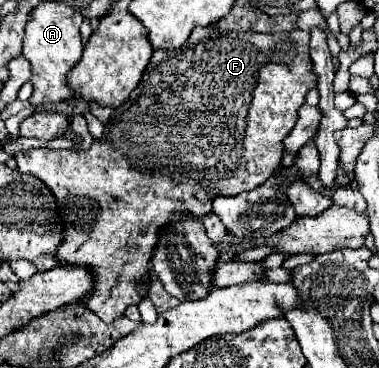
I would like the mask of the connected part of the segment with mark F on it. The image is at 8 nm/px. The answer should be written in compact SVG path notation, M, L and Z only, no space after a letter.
M215 26L207 28L195 28L193 36L189 38L189 44L181 46L179 50L165 52L165 50L155 50L137 88L131 92L131 96L125 102L127 110L115 108L111 118L105 124L103 136L93 140L89 150L73 152L73 150L49 150L49 148L37 148L37 150L27 150L27 152L17 152L17 168L23 174L31 174L39 178L55 196L57 210L61 220L65 220L63 228L63 240L57 246L57 258L61 264L75 264L75 266L85 266L87 270L93 272L93 288L87 294L81 304L97 314L105 324L111 324L115 318L123 316L125 308L131 304L139 304L141 298L147 296L149 284L151 284L151 256L157 248L159 242L159 232L161 228L173 224L175 220L183 218L185 214L191 216L207 216L211 214L211 202L217 196L237 196L245 190L253 190L261 184L265 184L281 166L283 158L283 138L293 130L297 118L299 118L299 108L305 102L305 94L317 84L317 74L313 72L313 62L309 58L309 32L305 30L291 30L291 32L273 32L273 34L259 34L259 32L221 32Z

